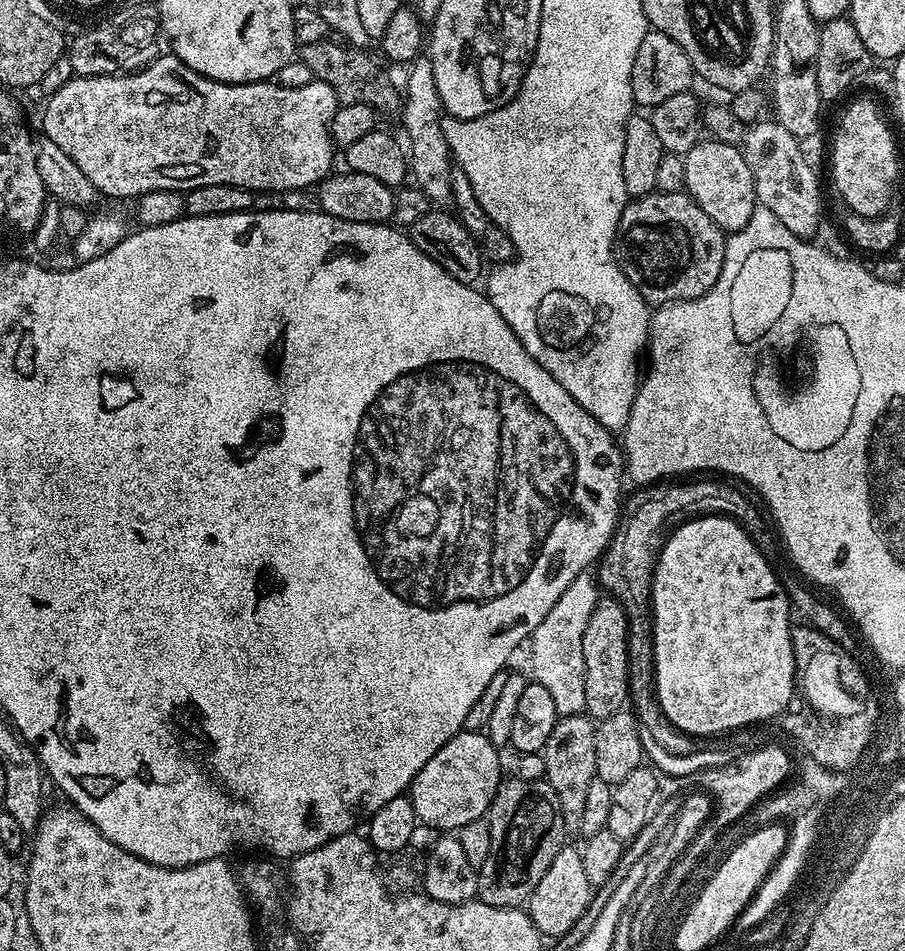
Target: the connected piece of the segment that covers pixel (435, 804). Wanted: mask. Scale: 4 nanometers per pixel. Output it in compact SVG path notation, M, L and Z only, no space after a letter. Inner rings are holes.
M461 730L449 738L446 746L412 779L410 795L417 821L448 834L466 826L466 822L481 819L502 779L500 756L496 752L497 745L480 730Z

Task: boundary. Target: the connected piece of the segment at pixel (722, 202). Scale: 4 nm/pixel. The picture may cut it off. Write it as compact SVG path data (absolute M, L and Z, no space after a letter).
M704 138L684 155L684 161L686 191L694 203L702 206L702 210L706 210L706 214L710 214L712 221L723 228L725 233L742 230L758 207L754 178L743 151L735 144Z

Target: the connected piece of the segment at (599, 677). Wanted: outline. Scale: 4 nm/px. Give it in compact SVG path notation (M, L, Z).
M597 599L594 614L590 614L590 622L586 622L586 634L582 634L582 662L586 674L587 715L601 721L610 714L621 711L629 703L630 697L628 694L628 616L619 600Z

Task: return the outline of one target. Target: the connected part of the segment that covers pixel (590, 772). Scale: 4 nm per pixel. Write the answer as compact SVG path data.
M587 715L562 716L557 719L554 730L550 730L550 738L546 738L542 753L546 762L546 774L550 790L558 798L560 813L564 819L565 829L579 829L582 822L582 810L586 806L586 794L590 790L590 782L596 779L594 766L594 738L596 724Z

